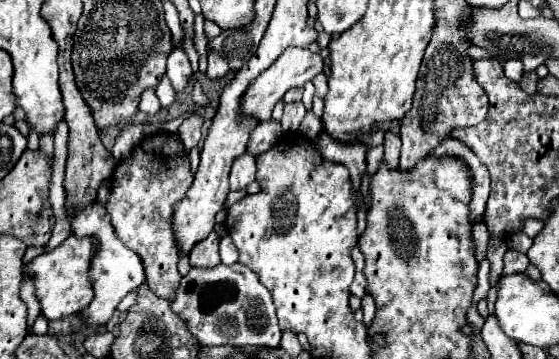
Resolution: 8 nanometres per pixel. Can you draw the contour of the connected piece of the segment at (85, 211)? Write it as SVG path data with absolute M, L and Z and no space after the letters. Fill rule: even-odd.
M97 199L93 203L89 203L87 207L73 211L71 229L73 229L73 235L79 239L81 237L93 237L97 241L97 249L95 249L91 265L89 265L89 277L93 283L95 297L93 297L91 305L79 313L79 319L83 321L83 325L77 329L77 333L91 337L91 335L99 333L99 327L109 323L109 319L113 317L113 311L117 309L121 299L129 291L133 291L141 283L145 283L145 271L143 271L141 257L137 257L135 251L131 251L127 245L123 245L121 239L115 235L115 227L111 225L111 217L105 211L105 205L99 203Z

